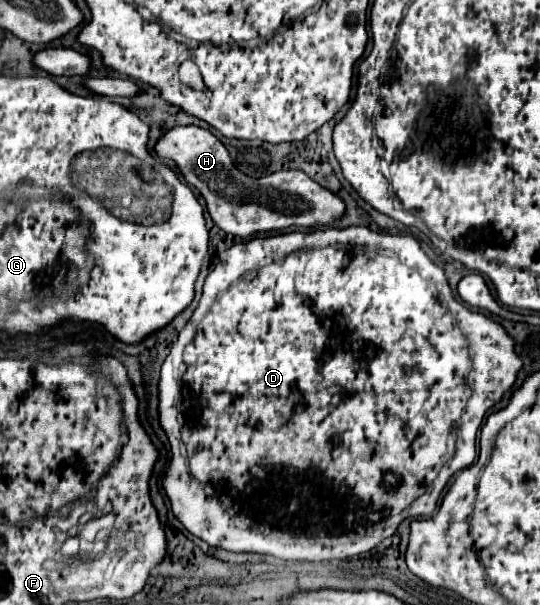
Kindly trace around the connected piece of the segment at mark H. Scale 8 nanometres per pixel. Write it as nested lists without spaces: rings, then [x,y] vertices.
[[[176,126],[176,128],[168,130],[158,140],[156,152],[162,158],[174,160],[176,166],[180,168],[180,172],[184,174],[186,182],[190,186],[196,186],[196,190],[206,200],[206,206],[208,206],[208,212],[210,212],[214,224],[218,228],[222,228],[226,234],[232,234],[232,236],[238,236],[238,238],[248,238],[256,232],[282,230],[282,228],[288,228],[288,226],[310,228],[310,226],[316,226],[316,224],[328,224],[328,222],[340,218],[344,214],[344,208],[346,208],[344,202],[336,194],[318,186],[302,170],[280,170],[280,172],[274,172],[274,174],[268,174],[268,176],[262,176],[262,178],[250,178],[250,176],[242,174],[234,166],[226,146],[210,130],[200,128],[200,126]]]

